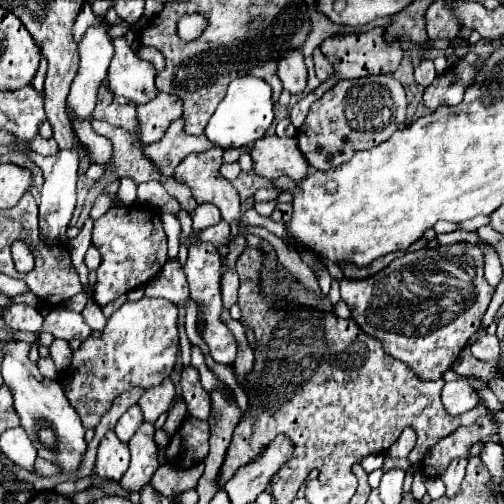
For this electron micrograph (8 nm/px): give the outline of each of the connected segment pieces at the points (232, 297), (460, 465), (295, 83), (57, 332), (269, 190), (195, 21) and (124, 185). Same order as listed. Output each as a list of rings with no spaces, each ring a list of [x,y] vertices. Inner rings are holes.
[[[228,271],[222,277],[222,301],[224,307],[230,309],[236,303],[236,293],[238,293],[238,273],[236,271]]]
[[[454,459],[448,469],[440,475],[440,479],[446,485],[446,497],[454,497],[460,491],[460,483],[464,479],[464,469],[466,469],[466,459]]]
[[[300,51],[286,53],[286,55],[280,59],[278,73],[280,73],[280,79],[282,79],[286,91],[290,91],[292,95],[298,95],[298,93],[304,91],[306,81],[308,81],[308,73],[306,73],[304,57],[302,57]]]
[[[52,309],[44,319],[42,331],[52,333],[56,339],[66,339],[66,341],[70,341],[72,337],[84,341],[92,333],[92,329],[84,323],[80,313],[66,309]]]
[[[264,185],[262,189],[258,189],[256,191],[256,195],[254,195],[254,201],[256,203],[266,203],[266,201],[274,201],[276,197],[278,197],[278,193],[280,193],[282,189],[280,187],[276,187],[276,185]]]
[[[186,15],[178,21],[178,35],[184,39],[184,41],[192,41],[196,39],[202,29],[206,27],[206,19],[202,15]]]
[[[125,177],[120,181],[118,188],[119,199],[124,205],[134,205],[137,201],[137,185],[131,178]]]

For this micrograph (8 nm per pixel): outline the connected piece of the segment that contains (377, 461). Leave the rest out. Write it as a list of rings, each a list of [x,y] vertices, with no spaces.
[[[372,454],[364,458],[360,464],[366,473],[371,473],[372,471],[379,469],[384,462],[384,454]]]

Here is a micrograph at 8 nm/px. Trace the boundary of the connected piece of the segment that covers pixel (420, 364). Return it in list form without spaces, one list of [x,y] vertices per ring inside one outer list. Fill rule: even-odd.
[[[454,243],[454,245],[444,245],[444,247],[440,245],[436,249],[420,249],[420,251],[414,251],[414,253],[406,253],[404,257],[394,259],[388,267],[384,267],[380,273],[376,273],[372,277],[366,277],[366,279],[348,279],[348,277],[342,277],[342,281],[340,281],[340,295],[346,301],[346,305],[352,309],[352,319],[364,329],[364,333],[380,339],[382,345],[384,345],[384,349],[392,357],[404,361],[416,373],[416,377],[420,381],[438,381],[438,379],[442,379],[444,371],[448,371],[452,367],[452,363],[456,361],[456,357],[460,355],[460,351],[466,347],[470,335],[476,333],[476,329],[480,327],[480,321],[482,321],[482,317],[484,317],[484,313],[488,309],[492,293],[494,293],[494,289],[484,279],[484,245],[472,245],[472,243]]]

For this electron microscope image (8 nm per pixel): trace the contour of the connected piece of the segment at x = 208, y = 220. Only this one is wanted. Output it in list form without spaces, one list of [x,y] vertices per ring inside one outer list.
[[[202,203],[202,205],[198,205],[198,207],[194,209],[192,221],[194,221],[194,229],[206,229],[206,227],[210,227],[210,225],[220,223],[220,221],[222,221],[222,215],[220,215],[220,211],[218,211],[214,205]]]

